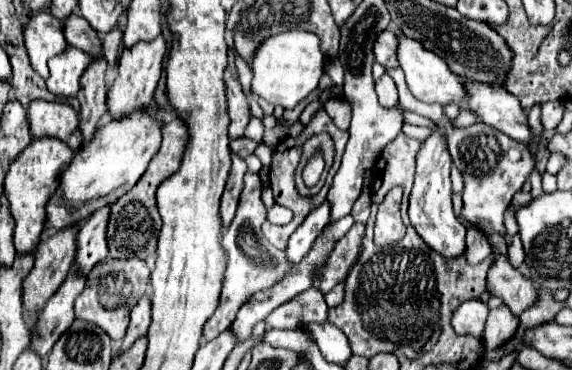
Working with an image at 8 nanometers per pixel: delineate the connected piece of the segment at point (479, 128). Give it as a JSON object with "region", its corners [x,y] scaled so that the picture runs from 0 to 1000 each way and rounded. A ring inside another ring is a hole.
{"region":[[[689,184],[678,200],[685,205],[685,216],[696,232],[699,281],[710,297],[720,297],[727,308],[755,319],[776,351],[776,362],[783,373],[783,405],[787,405],[790,438],[808,465],[808,481],[811,481],[808,584],[818,600],[836,605],[846,622],[850,638],[857,638],[864,627],[881,632],[881,573],[892,557],[895,530],[913,508],[913,497],[927,481],[927,470],[937,449],[934,416],[927,411],[927,400],[909,389],[909,384],[892,378],[885,362],[874,362],[874,351],[860,351],[860,341],[846,341],[846,330],[836,330],[836,335],[829,335],[822,346],[811,346],[811,351],[797,351],[790,341],[790,330],[783,324],[783,314],[776,308],[773,286],[738,281],[734,270],[727,270],[720,259],[720,249],[710,232],[706,195],[699,184]]]}

